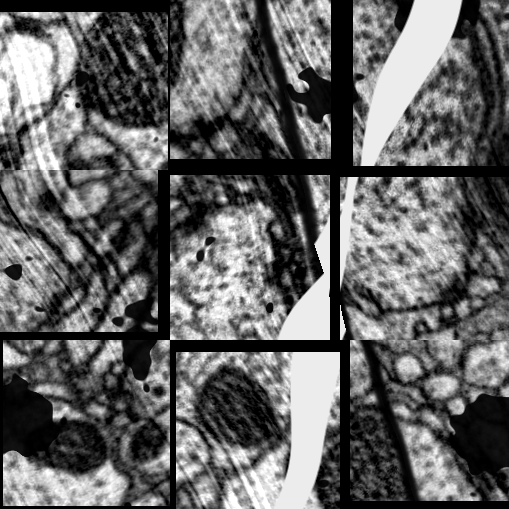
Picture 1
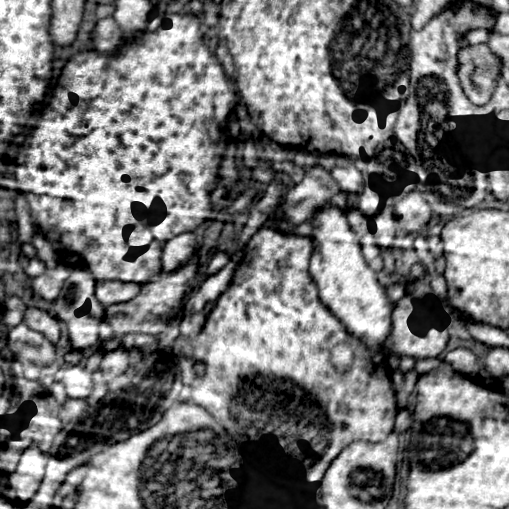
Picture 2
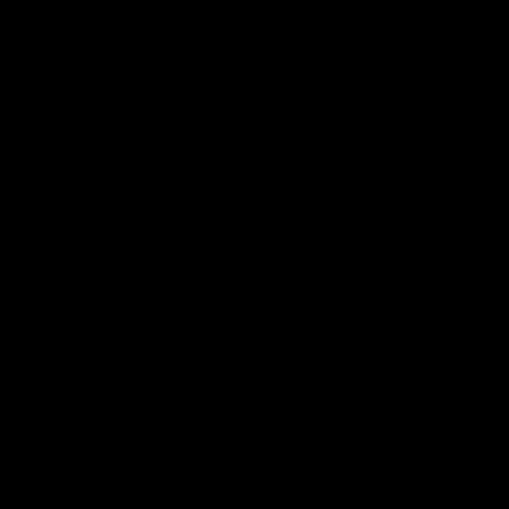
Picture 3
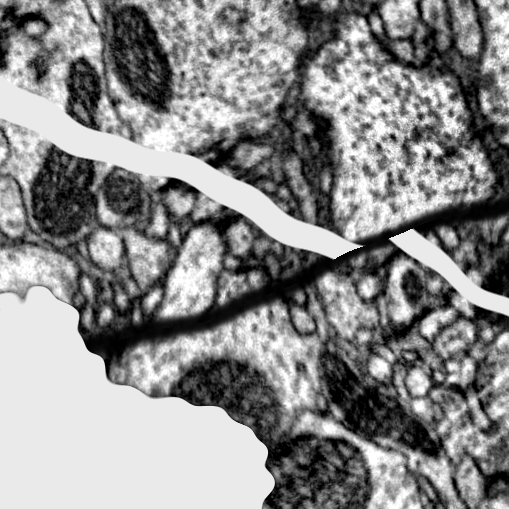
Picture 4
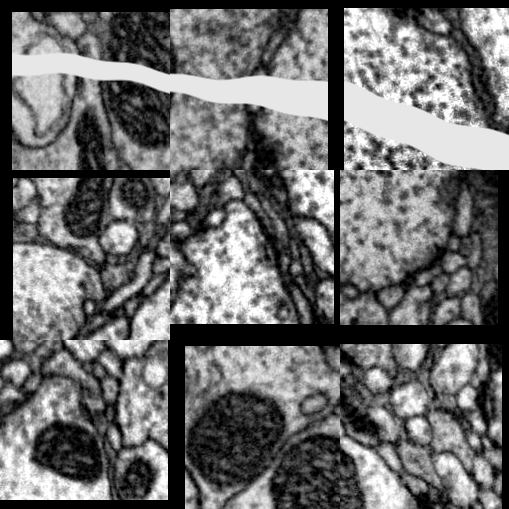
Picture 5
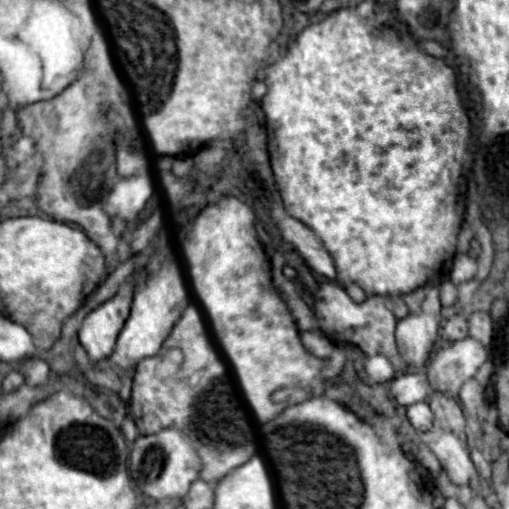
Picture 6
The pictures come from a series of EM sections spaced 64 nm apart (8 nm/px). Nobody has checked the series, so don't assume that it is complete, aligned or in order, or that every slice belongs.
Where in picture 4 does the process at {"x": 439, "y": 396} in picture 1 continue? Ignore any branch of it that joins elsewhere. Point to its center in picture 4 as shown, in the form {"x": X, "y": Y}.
{"x": 418, "y": 383}

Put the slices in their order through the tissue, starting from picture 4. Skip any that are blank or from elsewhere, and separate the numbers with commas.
4, 2, 5, 6, 1

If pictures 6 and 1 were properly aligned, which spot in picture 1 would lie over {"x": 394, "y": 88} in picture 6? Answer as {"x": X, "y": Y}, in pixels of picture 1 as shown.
{"x": 375, "y": 56}

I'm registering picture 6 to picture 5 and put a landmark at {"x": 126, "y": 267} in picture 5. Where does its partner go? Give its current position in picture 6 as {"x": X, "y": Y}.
{"x": 131, "y": 236}

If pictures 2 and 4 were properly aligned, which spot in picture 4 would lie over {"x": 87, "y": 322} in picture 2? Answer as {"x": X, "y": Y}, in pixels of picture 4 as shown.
{"x": 398, "y": 318}

